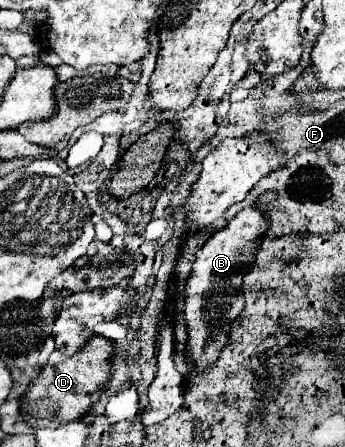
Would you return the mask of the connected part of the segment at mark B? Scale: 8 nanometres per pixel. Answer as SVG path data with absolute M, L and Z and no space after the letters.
M259 207L245 209L229 221L227 227L219 229L199 251L193 263L193 271L187 279L185 287L185 323L189 335L189 351L191 357L201 365L207 367L219 357L223 349L231 321L243 309L243 295L241 295L241 277L247 267L255 261L255 251L269 227L265 213Z

